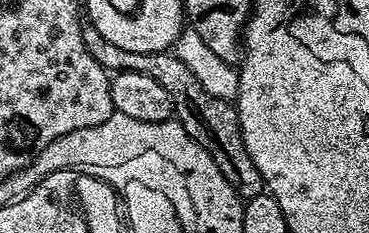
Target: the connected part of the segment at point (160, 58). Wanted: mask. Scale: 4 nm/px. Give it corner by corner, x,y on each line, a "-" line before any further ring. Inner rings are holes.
91,24
83,28
82,34
84,47
88,47
92,59
96,59
96,63
103,65
111,74
124,71
143,73
156,79
156,83
160,83
160,87
168,91
168,95
174,100
176,119
182,124
184,131
188,131
188,135
192,135
192,139
196,139
196,143
200,143
200,147
204,147
204,151
212,155
216,167
220,167
220,175
228,179
228,183
237,191
239,197
249,199
264,191
260,171
256,171
256,163
252,163
252,155
248,155
244,147
244,135
240,131
238,110
229,100
210,95
200,85
195,75
192,75
192,71
173,52
124,51
116,47
116,43
108,43
104,35
100,35
100,31
96,31
96,27

